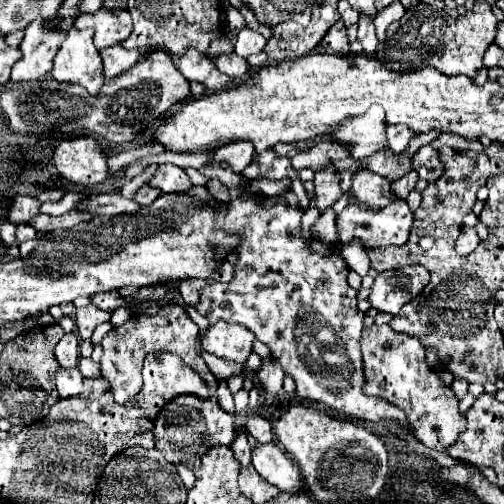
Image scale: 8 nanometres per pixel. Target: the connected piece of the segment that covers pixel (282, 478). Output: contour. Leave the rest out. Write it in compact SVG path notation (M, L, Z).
M258 444L252 450L252 464L260 476L278 490L288 494L298 494L302 490L300 470L276 444Z

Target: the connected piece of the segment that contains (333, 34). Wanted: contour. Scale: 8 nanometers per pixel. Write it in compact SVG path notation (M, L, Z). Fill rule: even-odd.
M338 20L324 36L324 42L328 44L330 52L334 54L348 54L350 52L350 42L346 36L346 26L342 20Z

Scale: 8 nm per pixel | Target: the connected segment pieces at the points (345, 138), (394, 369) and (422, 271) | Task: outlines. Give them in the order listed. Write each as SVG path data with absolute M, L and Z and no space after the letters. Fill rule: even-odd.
M372 106L364 116L344 120L332 130L332 134L326 134L324 138L330 142L350 144L354 158L366 158L388 144L384 138L386 126L384 110L380 106Z
M375 324L362 331L362 370L366 376L364 394L384 398L406 412L410 434L424 446L446 452L452 442L466 430L464 414L458 410L458 398L452 388L444 386L438 374L428 366L424 346L408 336L394 332L388 324Z
M404 266L398 270L386 270L376 276L368 300L380 312L390 312L396 316L406 302L420 296L428 280L430 274L424 266Z

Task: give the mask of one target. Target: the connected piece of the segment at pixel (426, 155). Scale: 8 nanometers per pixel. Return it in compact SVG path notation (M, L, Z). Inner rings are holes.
M422 146L412 158L412 166L420 174L420 178L428 182L434 182L444 172L444 164L438 158L438 150L434 150L432 146Z

